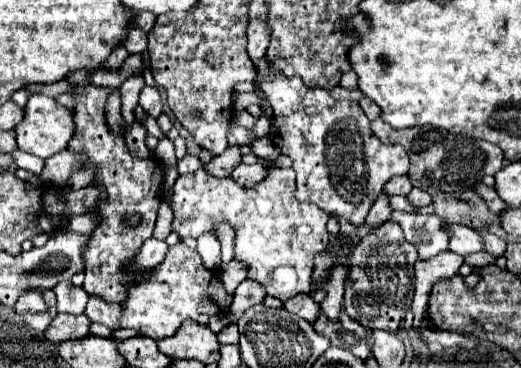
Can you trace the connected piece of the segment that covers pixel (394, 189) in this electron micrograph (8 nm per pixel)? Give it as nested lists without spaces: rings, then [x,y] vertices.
[[[408,175],[392,177],[392,179],[386,183],[386,187],[384,187],[384,191],[386,191],[388,195],[408,195],[410,189],[412,189],[412,183],[410,183]]]

